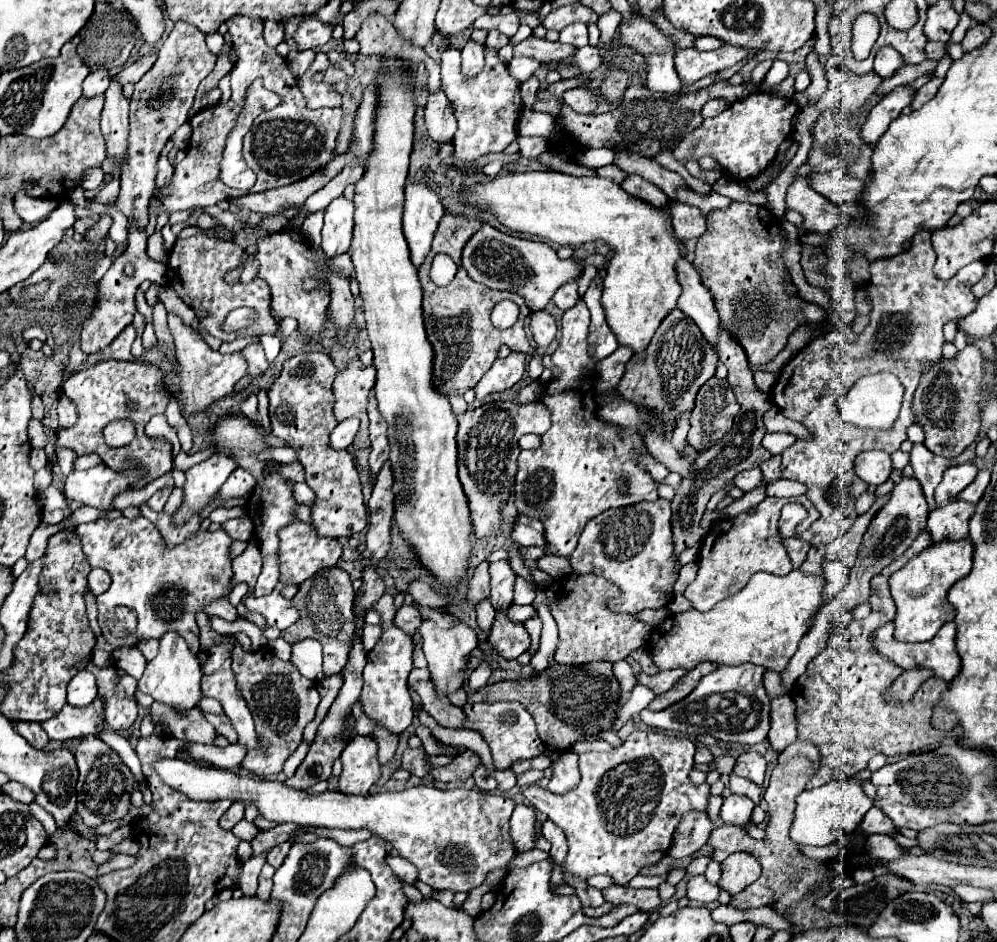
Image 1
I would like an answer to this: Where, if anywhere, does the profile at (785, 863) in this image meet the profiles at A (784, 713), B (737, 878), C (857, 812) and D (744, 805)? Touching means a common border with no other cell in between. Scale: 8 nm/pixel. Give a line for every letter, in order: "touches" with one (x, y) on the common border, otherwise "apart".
A: touches (788, 745)
B: touches (754, 857)
C: touches (793, 819)
D: touches (734, 827)

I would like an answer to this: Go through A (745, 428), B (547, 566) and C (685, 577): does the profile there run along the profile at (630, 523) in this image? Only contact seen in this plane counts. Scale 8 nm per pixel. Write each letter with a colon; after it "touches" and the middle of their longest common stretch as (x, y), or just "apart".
A: touches (671, 530)
B: touches (570, 564)
C: touches (675, 581)

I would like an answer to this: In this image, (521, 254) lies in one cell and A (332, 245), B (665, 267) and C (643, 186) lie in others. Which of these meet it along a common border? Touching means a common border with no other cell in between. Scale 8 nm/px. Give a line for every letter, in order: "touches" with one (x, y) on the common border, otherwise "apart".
A: apart
B: touches (548, 242)
C: apart

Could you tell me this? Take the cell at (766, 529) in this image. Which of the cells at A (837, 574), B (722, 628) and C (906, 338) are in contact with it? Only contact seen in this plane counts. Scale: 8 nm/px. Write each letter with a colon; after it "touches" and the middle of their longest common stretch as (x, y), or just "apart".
A: apart
B: touches (743, 587)
C: touches (816, 509)

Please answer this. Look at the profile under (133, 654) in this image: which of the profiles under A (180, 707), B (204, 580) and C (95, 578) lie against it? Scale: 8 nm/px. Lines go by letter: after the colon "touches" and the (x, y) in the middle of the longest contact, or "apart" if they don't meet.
A: touches (144, 671)
B: touches (126, 647)
C: apart

